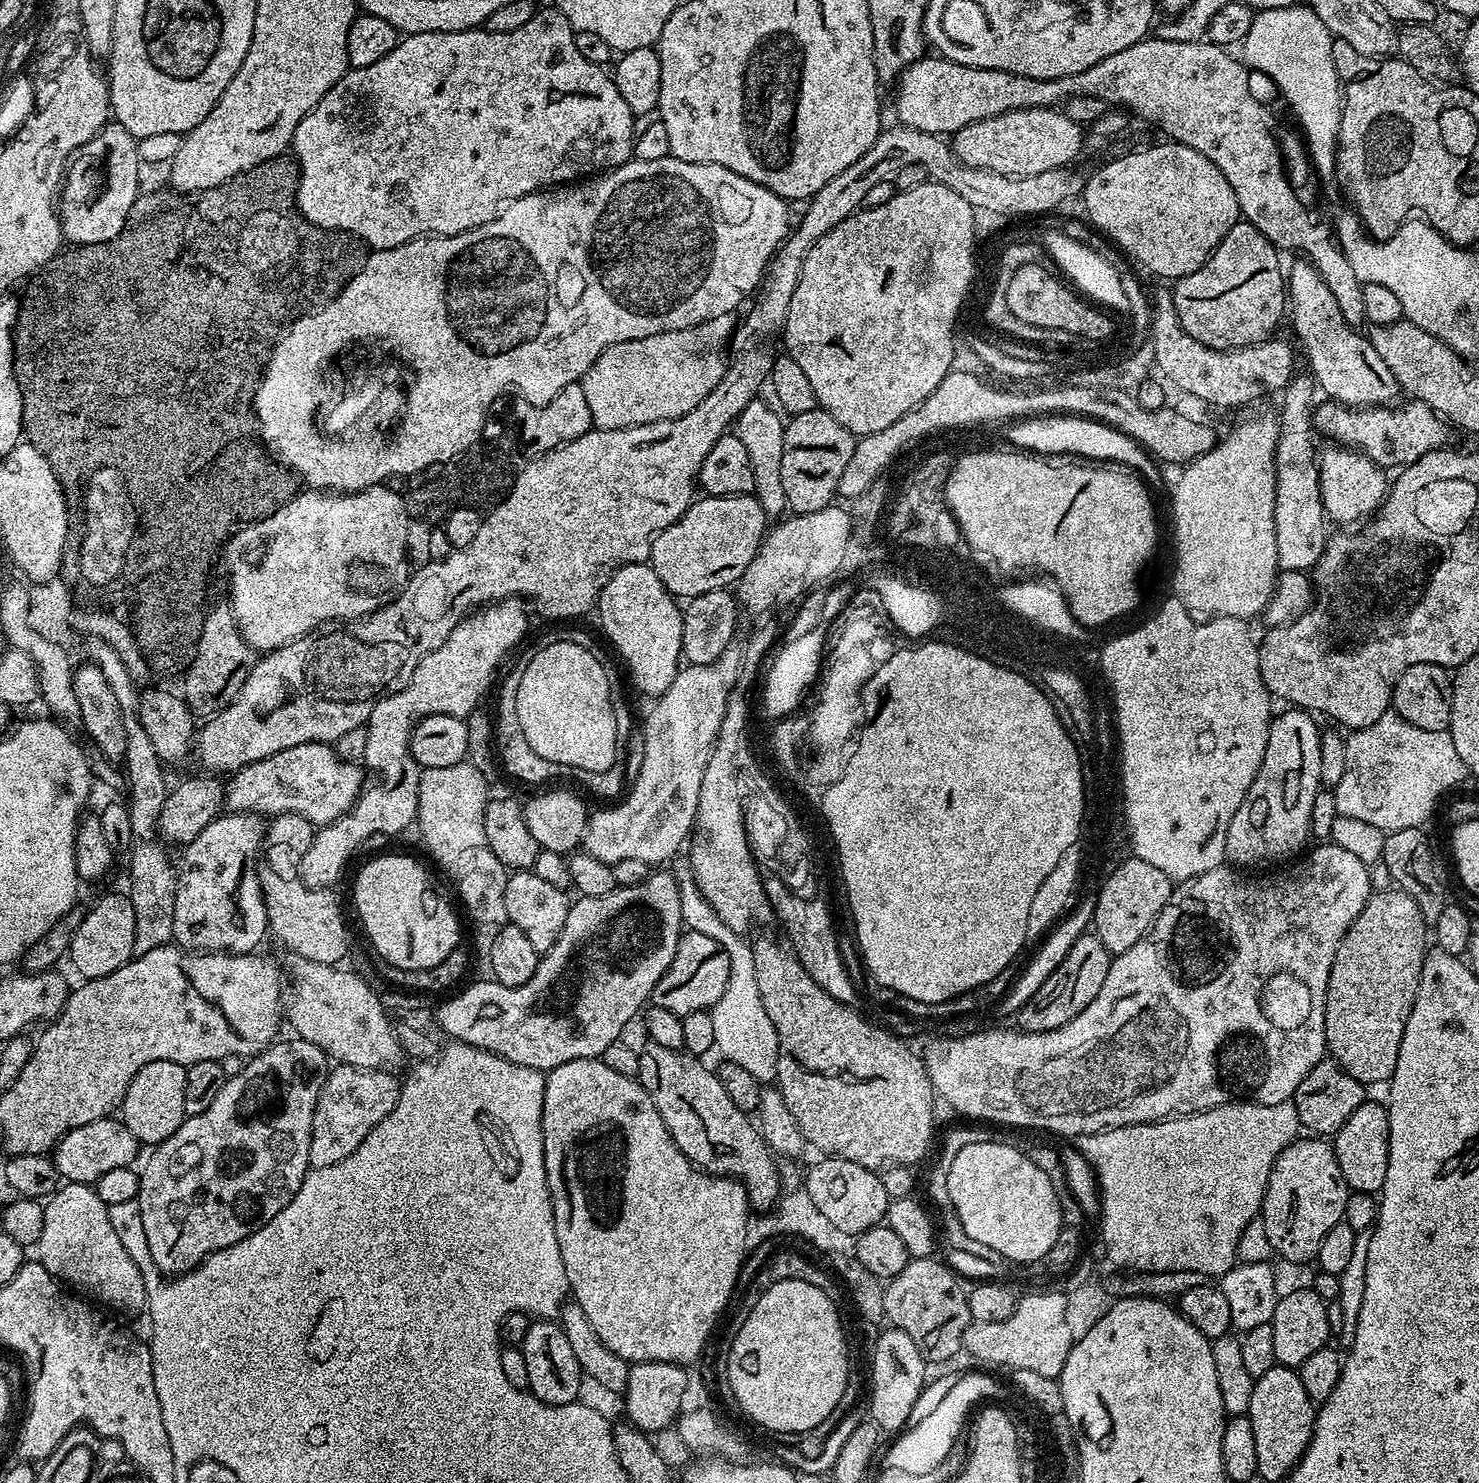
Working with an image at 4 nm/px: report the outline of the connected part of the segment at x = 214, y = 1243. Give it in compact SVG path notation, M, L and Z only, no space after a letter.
M299 1038L292 1040L281 1039L274 1042L270 1047L262 1052L257 1052L245 1063L244 1069L236 1076L229 1076L225 1079L222 1090L218 1090L218 1098L210 1102L207 1110L202 1110L202 1114L189 1116L178 1131L170 1138L155 1145L151 1149L152 1157L148 1160L148 1165L140 1172L140 1209L142 1210L142 1230L146 1230L146 1246L150 1246L150 1258L154 1258L153 1269L161 1274L183 1274L191 1272L207 1256L212 1256L218 1250L226 1250L242 1238L246 1238L254 1229L261 1228L278 1210L282 1210L294 1198L294 1194L299 1190L300 1183L304 1181L304 1176L309 1170L308 1151L310 1150L310 1138L312 1137L312 1123L314 1122L314 1110L320 1097L324 1083L328 1081L330 1071L329 1057L324 1055L314 1042L306 1042Z

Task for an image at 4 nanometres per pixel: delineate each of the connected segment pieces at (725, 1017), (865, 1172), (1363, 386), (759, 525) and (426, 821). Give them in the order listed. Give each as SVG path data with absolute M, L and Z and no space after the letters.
M677 859L671 865L670 871L676 877L678 902L682 905L684 928L702 934L705 941L712 943L713 940L716 943L715 947L730 958L730 978L726 982L726 990L722 998L718 998L718 1002L710 1009L714 1022L715 1051L717 1053L720 1051L727 1063L742 1066L749 1074L754 1074L756 1080L775 1081L780 1049L778 1034L774 1022L770 1022L770 1014L766 1014L766 1006L762 1006L762 994L758 994L758 981L754 979L754 954L751 943L741 933L730 930L730 926L726 926L726 922L718 918L714 906L706 902L696 876L692 872L691 859L679 860Z
M820 1158L809 1170L808 1177L802 1182L802 1188L808 1192L811 1201L827 1221L856 1237L877 1227L888 1214L890 1201L883 1179L873 1169L858 1166L858 1162L850 1162L846 1158Z
M1297 259L1297 264L1286 272L1286 300L1290 305L1292 328L1308 355L1308 364L1319 391L1335 403L1353 408L1371 408L1388 406L1395 396L1401 395L1394 374L1386 367L1386 362L1378 358L1378 350L1368 341L1367 335L1358 333L1353 325L1342 318L1342 310L1338 310L1338 302L1334 294L1330 294L1326 282L1322 282L1322 274L1307 260Z
M705 495L703 499L693 499L682 518L652 540L650 563L654 574L677 598L691 598L735 585L760 551L766 535L766 517L755 495Z
M465 760L454 766L423 769L419 782L416 826L433 858L443 869L468 848L485 845L485 806L490 799L490 782Z

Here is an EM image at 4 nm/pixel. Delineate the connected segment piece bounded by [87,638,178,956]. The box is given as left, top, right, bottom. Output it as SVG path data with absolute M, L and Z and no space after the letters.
M95 638L89 639L88 642L87 659L100 667L102 674L106 674L106 682L110 682L110 688L114 690L114 698L118 698L118 706L124 711L126 722L128 745L122 761L122 768L126 773L126 793L128 792L129 798L127 798L126 805L130 814L130 822L133 823L135 839L139 842L144 840L141 844L133 843L130 848L132 857L128 860L128 876L132 879L132 889L127 889L126 895L132 899L134 906L134 953L136 956L141 956L158 946L173 943L174 898L176 897L178 868L174 860L168 857L169 849L159 839L148 840L157 831L160 811L168 797L170 784L169 781L164 781L165 765L154 750L146 730L142 730L138 684L127 672L122 658L107 642Z

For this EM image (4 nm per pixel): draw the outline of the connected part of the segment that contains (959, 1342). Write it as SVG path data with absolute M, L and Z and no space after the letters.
M909 1259L907 1266L884 1284L885 1321L914 1341L929 1365L944 1364L951 1356L961 1355L964 1335L968 1325L973 1323L961 1277L943 1259L936 1259Z

